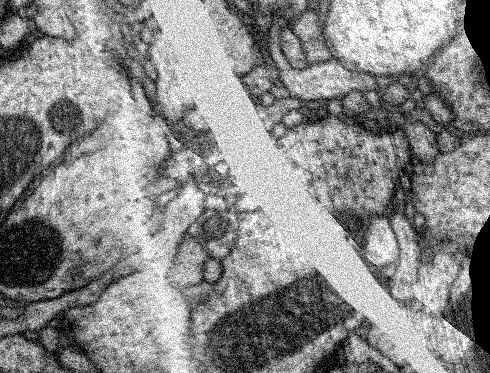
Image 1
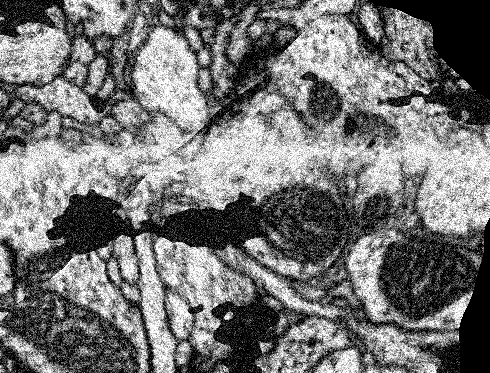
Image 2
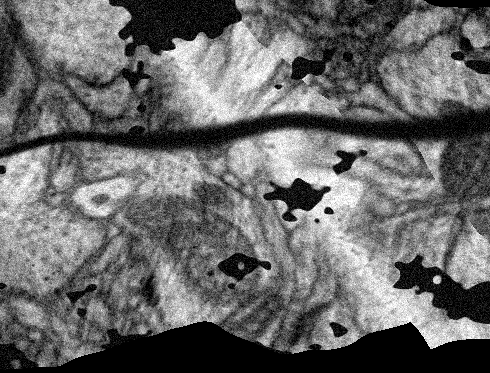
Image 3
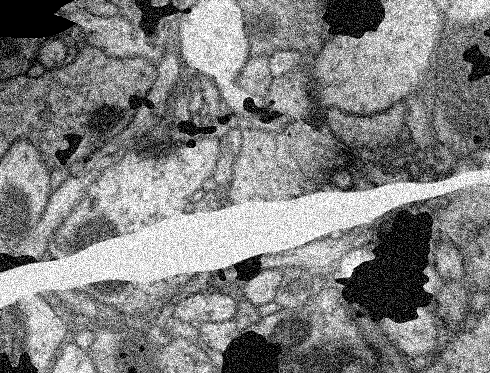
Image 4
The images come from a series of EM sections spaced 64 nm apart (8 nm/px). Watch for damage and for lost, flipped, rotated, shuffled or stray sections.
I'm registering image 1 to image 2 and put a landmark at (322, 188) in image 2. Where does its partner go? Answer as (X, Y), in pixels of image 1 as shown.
(16, 221)

